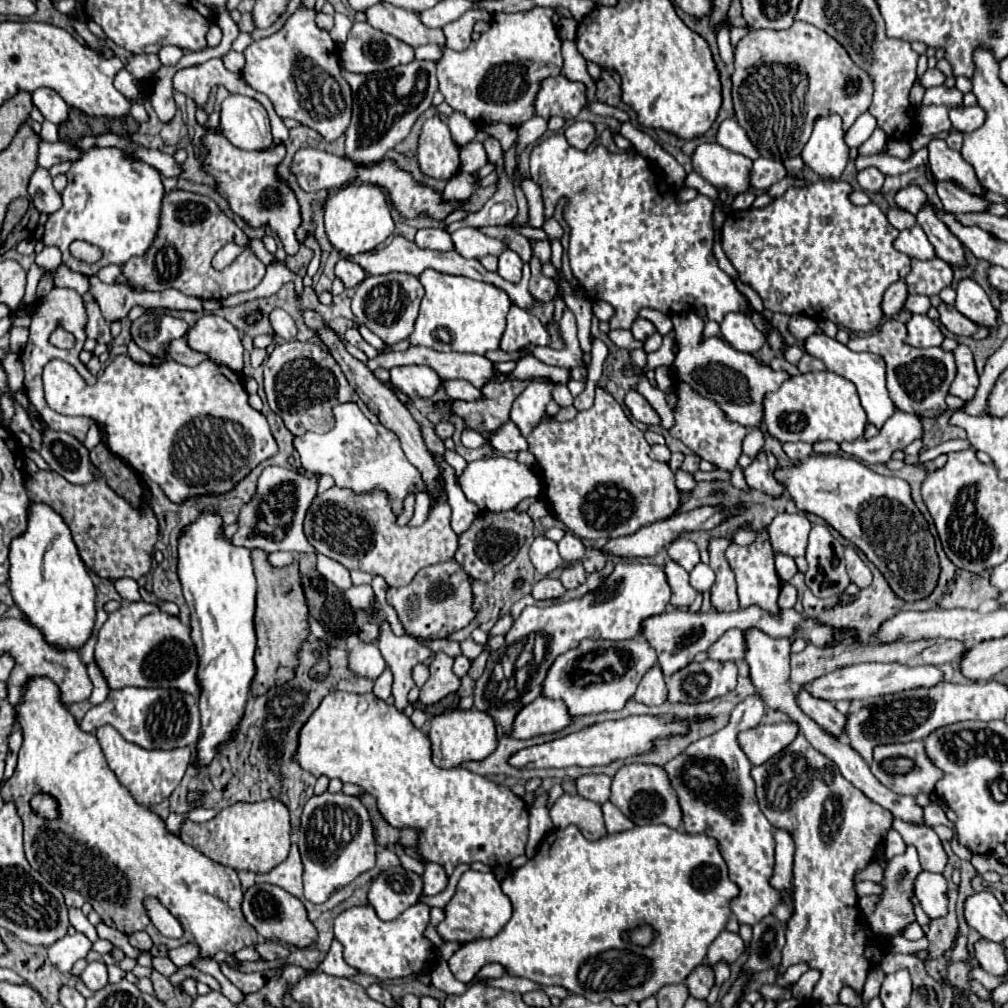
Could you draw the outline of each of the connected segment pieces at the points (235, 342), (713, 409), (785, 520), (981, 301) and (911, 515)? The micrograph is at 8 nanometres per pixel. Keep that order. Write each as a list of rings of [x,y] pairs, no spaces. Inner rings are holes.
[[[205,314],[193,328],[189,328],[187,342],[193,350],[209,354],[215,364],[229,366],[235,372],[243,370],[241,334],[225,318]]]
[[[675,380],[675,394],[677,394],[677,406],[673,408],[675,424],[669,430],[669,434],[677,440],[681,440],[687,448],[691,448],[699,458],[713,462],[719,468],[735,468],[737,460],[741,456],[743,438],[747,434],[745,426],[739,426],[737,422],[729,422],[723,410],[717,402],[711,402],[709,398],[703,398],[699,392],[691,388],[687,382]]]
[[[777,514],[769,524],[769,540],[775,552],[789,554],[793,558],[805,556],[807,536],[811,522],[805,514]]]
[[[961,278],[957,282],[955,308],[979,326],[987,326],[987,328],[995,326],[997,312],[987,292],[973,278]]]
[[[811,454],[793,466],[779,466],[773,476],[785,486],[801,512],[821,516],[843,538],[861,548],[883,572],[899,598],[913,602],[933,592],[939,580],[935,540],[929,534],[925,518],[913,504],[911,488],[905,480],[881,476],[851,458],[825,454]]]

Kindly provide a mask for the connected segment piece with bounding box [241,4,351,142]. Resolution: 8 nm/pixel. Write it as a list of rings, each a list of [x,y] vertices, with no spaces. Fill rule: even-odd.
[[[299,4],[295,14],[291,14],[287,18],[285,26],[279,32],[267,36],[267,38],[261,38],[257,42],[251,42],[243,50],[245,66],[241,70],[241,76],[245,78],[245,82],[251,88],[263,92],[275,104],[277,116],[295,118],[303,126],[309,126],[309,128],[317,130],[325,140],[333,142],[341,134],[345,134],[345,130],[349,126],[349,118],[351,118],[351,88],[345,82],[345,78],[341,76],[341,72],[339,72],[339,64],[337,64],[339,46],[333,42],[329,32],[317,28],[315,14],[317,14],[317,10],[309,10],[303,4]]]

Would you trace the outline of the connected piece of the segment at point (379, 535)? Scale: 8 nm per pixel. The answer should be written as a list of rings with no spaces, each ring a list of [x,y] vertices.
[[[333,486],[313,498],[305,518],[305,534],[317,554],[337,560],[347,570],[353,570],[353,562],[359,562],[359,570],[383,576],[389,586],[405,586],[421,568],[455,556],[459,536],[451,530],[449,520],[451,508],[443,502],[429,508],[429,516],[421,526],[397,526],[393,524],[391,502],[381,490],[355,494],[353,490]]]

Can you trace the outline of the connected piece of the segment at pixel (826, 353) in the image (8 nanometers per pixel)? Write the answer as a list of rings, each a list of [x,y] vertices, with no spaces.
[[[817,332],[817,334],[809,336],[805,340],[805,348],[807,348],[807,352],[811,356],[819,358],[829,372],[835,372],[835,374],[851,380],[857,386],[861,404],[863,404],[863,408],[867,412],[867,420],[873,426],[881,428],[883,422],[887,418],[891,418],[891,414],[895,414],[895,404],[891,402],[889,390],[887,390],[887,384],[885,384],[885,362],[883,362],[883,358],[879,358],[877,354],[871,354],[871,352],[853,352],[845,344],[837,342],[835,338],[825,336],[823,332]]]

